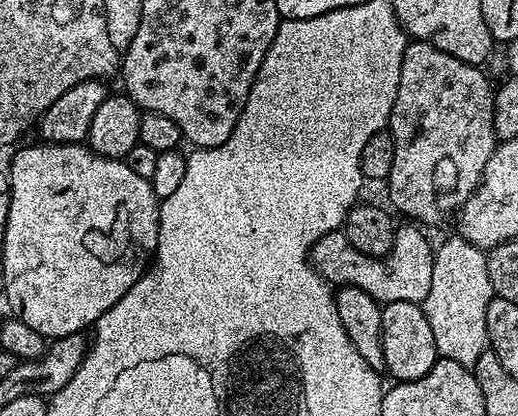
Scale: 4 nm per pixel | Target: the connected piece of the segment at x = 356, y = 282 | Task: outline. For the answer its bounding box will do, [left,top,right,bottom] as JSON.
[311,225,435,304]

